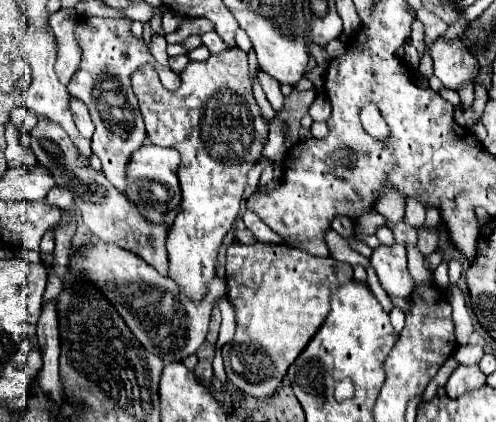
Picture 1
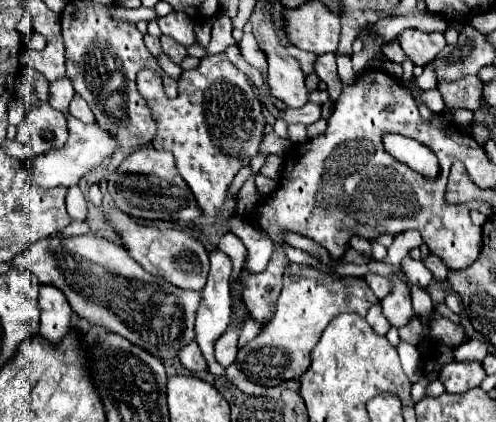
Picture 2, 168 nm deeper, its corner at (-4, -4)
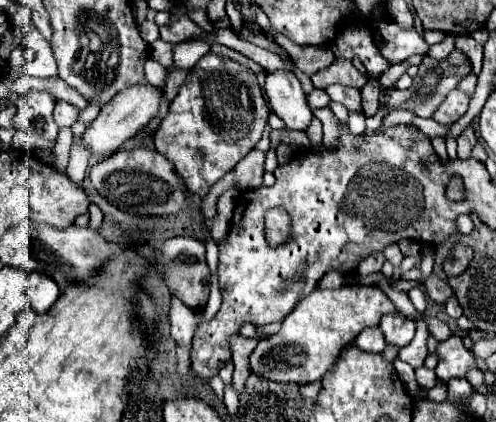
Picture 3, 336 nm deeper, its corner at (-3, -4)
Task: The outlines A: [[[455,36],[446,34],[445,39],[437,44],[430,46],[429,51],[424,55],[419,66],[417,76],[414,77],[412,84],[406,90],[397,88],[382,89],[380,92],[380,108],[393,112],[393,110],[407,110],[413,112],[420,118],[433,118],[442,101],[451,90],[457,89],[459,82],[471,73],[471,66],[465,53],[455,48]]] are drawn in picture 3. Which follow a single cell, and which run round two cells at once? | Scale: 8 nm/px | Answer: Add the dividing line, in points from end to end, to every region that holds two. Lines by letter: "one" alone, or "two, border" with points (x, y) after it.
A: two, border (455, 49), (443, 59), (436, 59), (426, 55)

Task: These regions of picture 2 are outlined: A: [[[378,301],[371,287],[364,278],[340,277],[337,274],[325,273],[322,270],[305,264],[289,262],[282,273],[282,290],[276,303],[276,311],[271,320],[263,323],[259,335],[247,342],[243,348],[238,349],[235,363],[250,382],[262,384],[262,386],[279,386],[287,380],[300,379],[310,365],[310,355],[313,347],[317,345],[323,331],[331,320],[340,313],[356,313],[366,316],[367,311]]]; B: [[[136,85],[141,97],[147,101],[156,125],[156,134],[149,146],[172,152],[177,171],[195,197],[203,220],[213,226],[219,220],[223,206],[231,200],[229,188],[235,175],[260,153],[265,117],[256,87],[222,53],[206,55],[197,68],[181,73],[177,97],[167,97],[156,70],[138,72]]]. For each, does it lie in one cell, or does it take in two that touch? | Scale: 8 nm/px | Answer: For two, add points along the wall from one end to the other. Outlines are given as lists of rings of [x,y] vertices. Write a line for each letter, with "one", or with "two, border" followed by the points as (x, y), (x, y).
A: one
B: one

